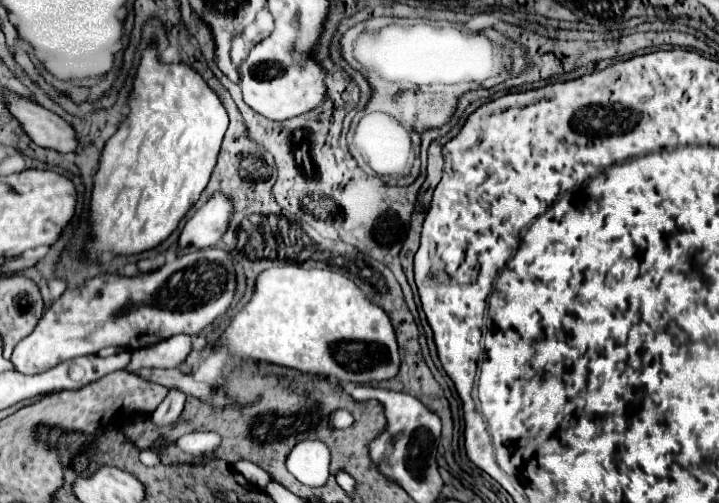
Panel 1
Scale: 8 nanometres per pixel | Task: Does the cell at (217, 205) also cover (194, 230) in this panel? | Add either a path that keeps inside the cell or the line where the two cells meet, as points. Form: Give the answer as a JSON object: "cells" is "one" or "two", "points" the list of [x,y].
{"cells":"one","points":[[208,221]]}

